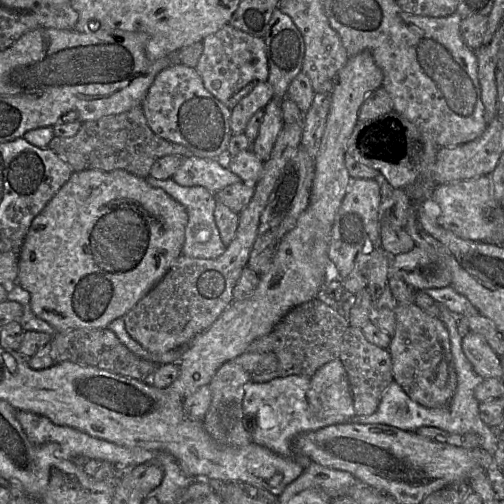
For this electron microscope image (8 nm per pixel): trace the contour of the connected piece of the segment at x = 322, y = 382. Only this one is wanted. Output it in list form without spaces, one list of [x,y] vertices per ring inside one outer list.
[[[339,359],[324,364],[311,376],[306,397],[318,418],[340,415],[349,422],[356,415],[347,373]]]

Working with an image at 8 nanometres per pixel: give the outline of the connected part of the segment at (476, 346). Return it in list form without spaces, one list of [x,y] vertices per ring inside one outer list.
[[[469,331],[462,337],[462,350],[475,372],[483,379],[503,379],[500,356],[489,346],[484,337]]]

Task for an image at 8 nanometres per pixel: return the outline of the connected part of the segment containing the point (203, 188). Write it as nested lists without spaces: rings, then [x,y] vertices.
[[[186,156],[172,178],[157,179],[149,175],[145,179],[151,186],[161,188],[173,199],[182,204],[187,212],[185,240],[182,255],[193,258],[213,259],[222,255],[224,246],[214,219],[215,194],[228,185],[241,182],[241,178],[227,168],[227,162],[219,159]]]

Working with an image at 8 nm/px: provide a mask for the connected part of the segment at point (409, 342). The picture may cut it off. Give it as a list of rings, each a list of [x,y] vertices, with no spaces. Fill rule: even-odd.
[[[415,303],[394,304],[395,332],[387,348],[392,360],[394,381],[408,396],[427,408],[441,408],[452,399],[457,387],[457,374],[448,330],[437,317],[425,313]]]

